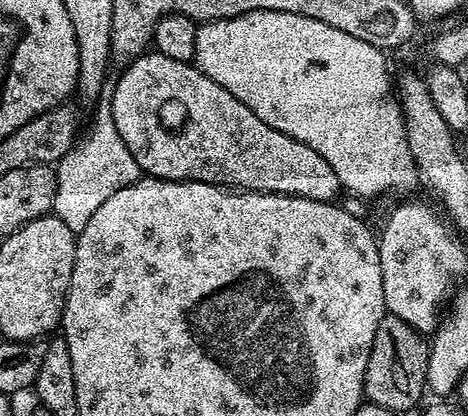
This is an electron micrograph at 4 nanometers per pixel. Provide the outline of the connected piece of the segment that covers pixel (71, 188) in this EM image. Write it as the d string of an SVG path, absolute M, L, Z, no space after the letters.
M107 106L95 108L92 124L88 132L81 134L77 142L55 164L56 192L52 202L51 214L57 215L66 225L66 229L80 232L86 229L90 217L109 199L118 189L126 189L134 181L142 178L138 161L134 161L134 153L126 149L126 141L122 141L122 133L116 131L112 124L110 111Z

